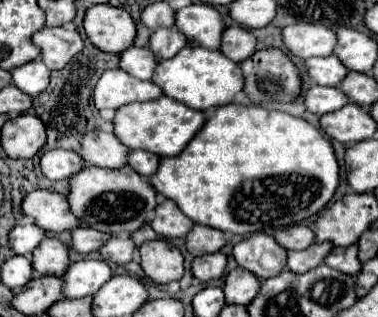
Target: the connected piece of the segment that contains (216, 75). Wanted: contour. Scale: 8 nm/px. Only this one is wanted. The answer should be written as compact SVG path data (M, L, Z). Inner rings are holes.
M187 45L175 57L171 57L167 61L159 61L153 81L163 89L163 93L167 97L173 97L173 99L185 103L191 109L207 111L211 107L231 103L233 97L243 89L245 79L243 79L243 71L241 71L239 63L231 61L221 51Z

